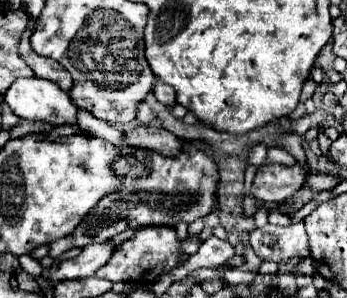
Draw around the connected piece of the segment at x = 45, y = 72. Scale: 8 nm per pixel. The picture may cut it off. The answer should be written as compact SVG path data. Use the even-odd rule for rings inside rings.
M31 17L29 27L25 29L25 33L23 33L21 41L19 41L19 55L21 55L23 61L33 69L33 73L35 73L37 77L55 81L63 91L69 91L71 85L73 85L69 71L67 71L63 65L59 65L55 59L41 57L41 55L37 55L37 53L31 49L31 45L29 45L29 35L35 31L35 25L37 25L37 21Z

